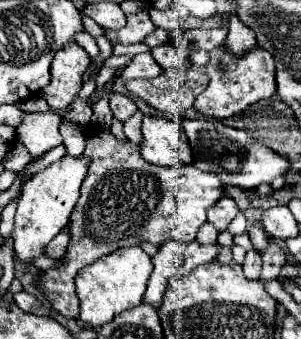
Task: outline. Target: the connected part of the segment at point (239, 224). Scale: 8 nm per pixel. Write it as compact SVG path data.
M239 212L238 215L231 221L228 226L228 231L235 236L247 230L247 220L243 212Z

